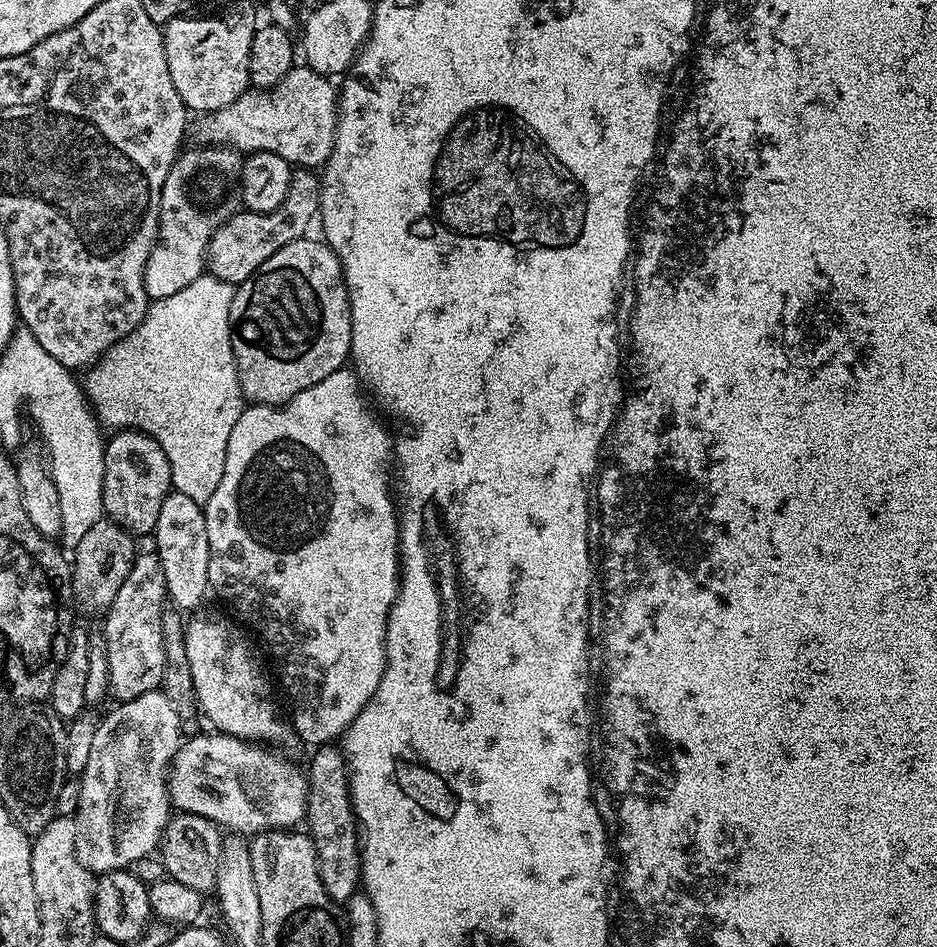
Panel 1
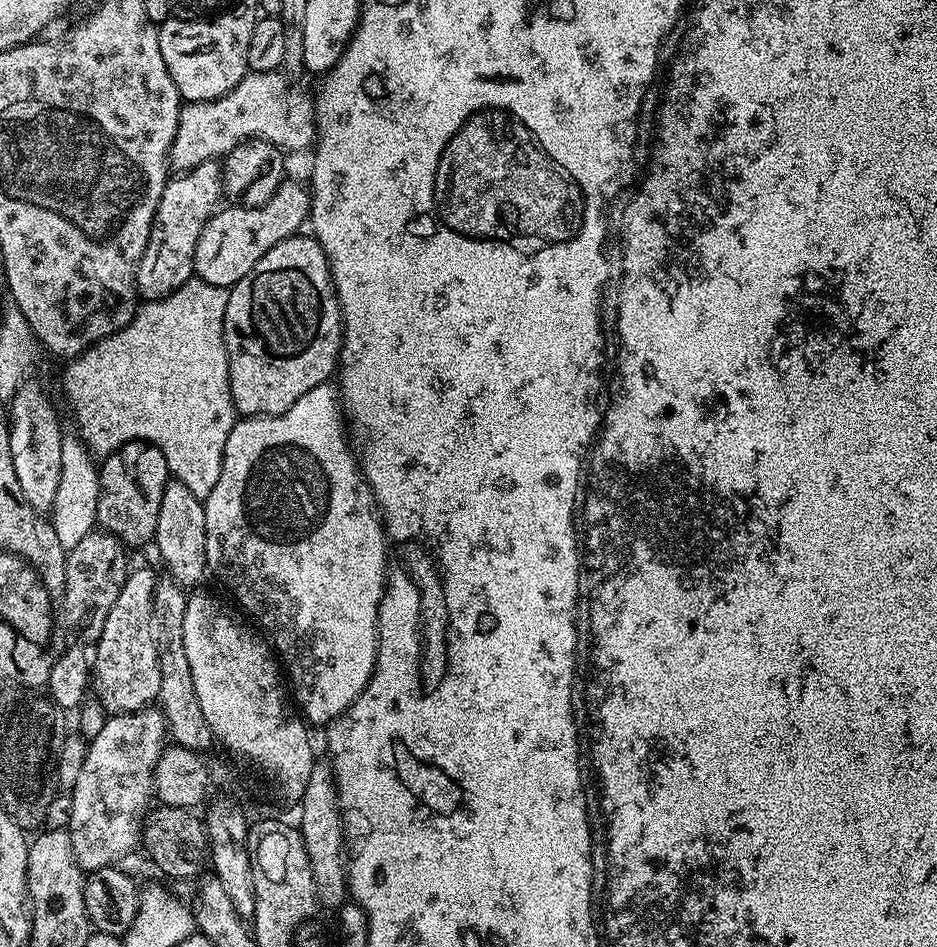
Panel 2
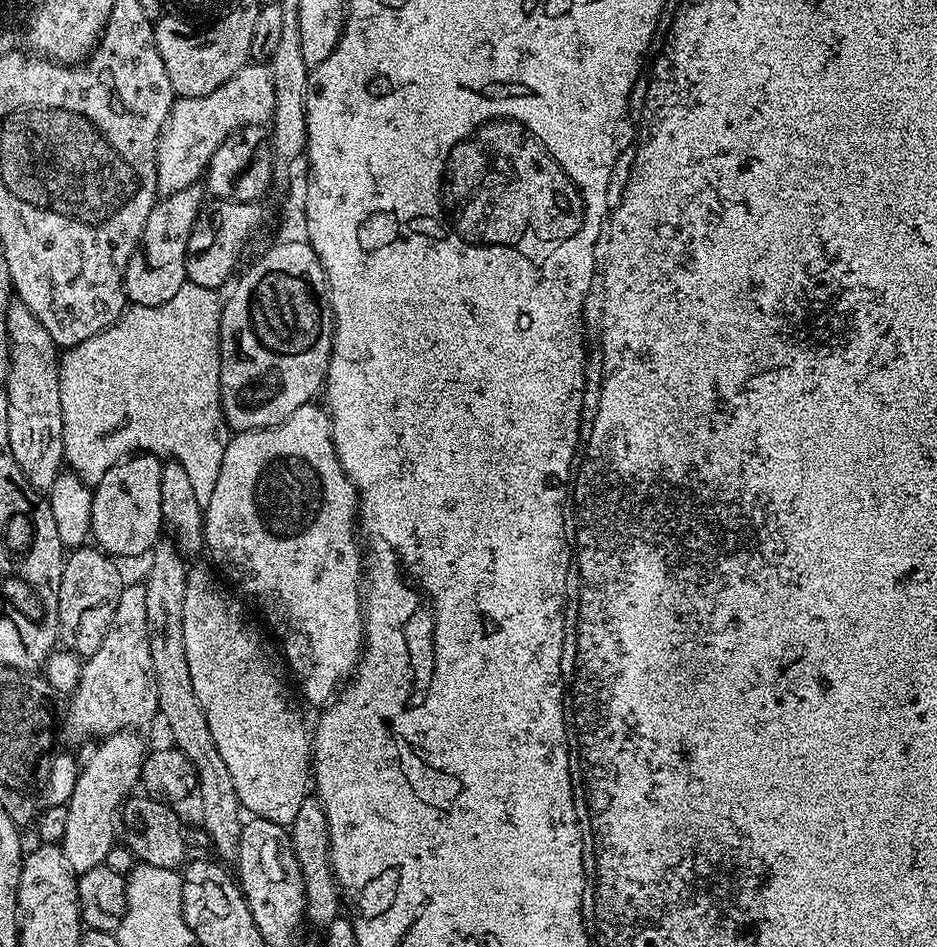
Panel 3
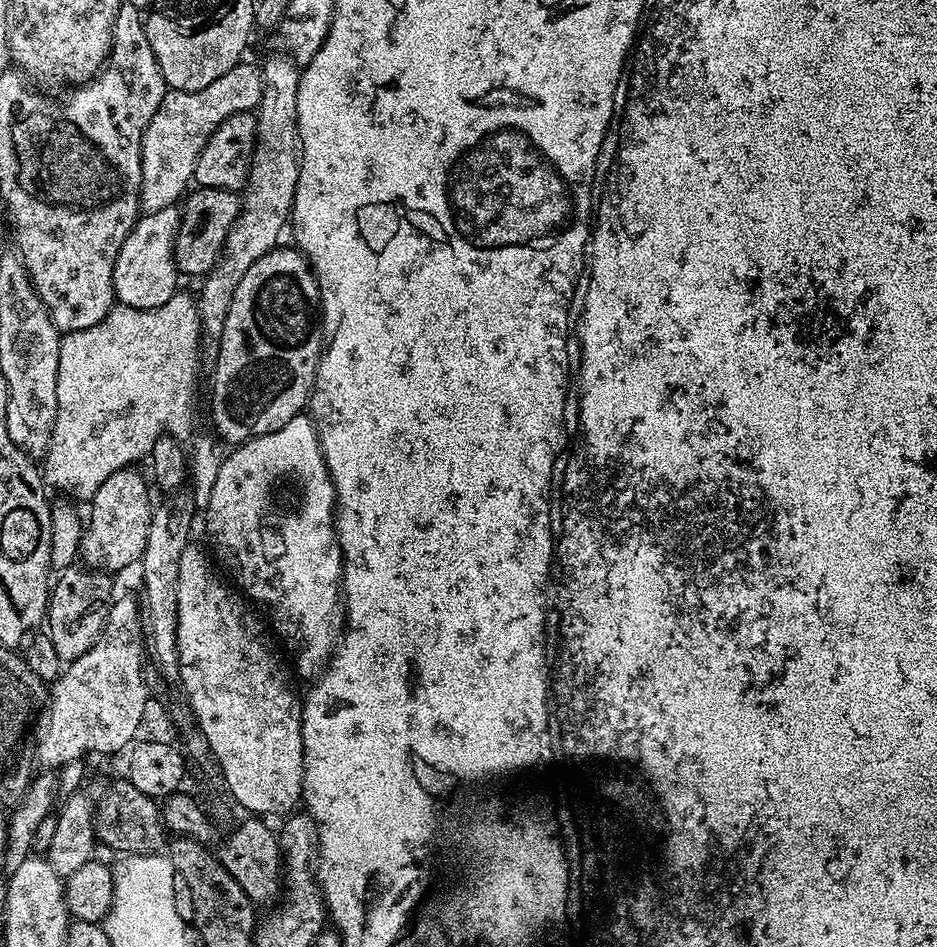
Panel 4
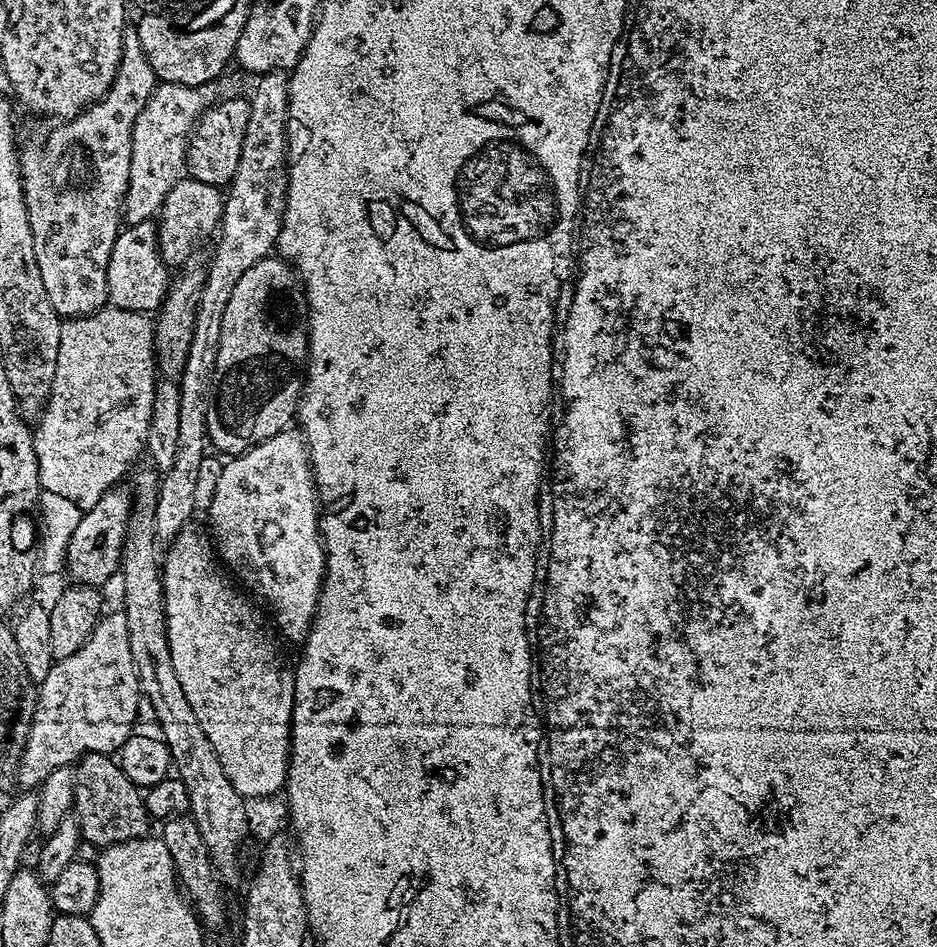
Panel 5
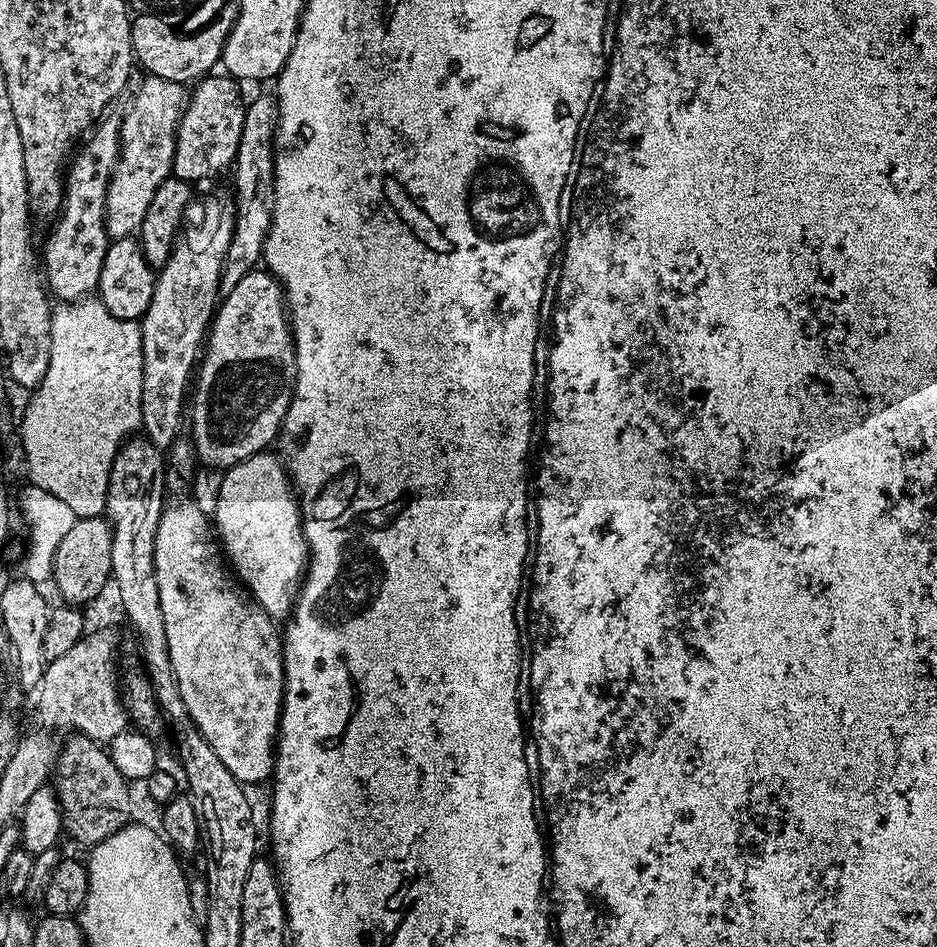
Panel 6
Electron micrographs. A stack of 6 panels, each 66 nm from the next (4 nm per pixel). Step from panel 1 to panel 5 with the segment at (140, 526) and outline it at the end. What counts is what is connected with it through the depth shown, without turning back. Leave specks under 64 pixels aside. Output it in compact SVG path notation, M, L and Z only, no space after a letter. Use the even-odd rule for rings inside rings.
M117 486L81 515L77 529L68 547L67 575L72 575L77 585L103 589L104 583L120 570L124 553L124 539L128 533L128 517L132 515L133 499L123 487Z

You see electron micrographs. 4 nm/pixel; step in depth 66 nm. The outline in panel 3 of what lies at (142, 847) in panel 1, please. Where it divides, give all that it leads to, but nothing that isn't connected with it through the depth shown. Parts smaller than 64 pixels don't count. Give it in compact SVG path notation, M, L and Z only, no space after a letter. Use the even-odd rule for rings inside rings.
M129 730L103 737L97 746L97 754L81 768L78 782L74 782L74 794L67 803L65 836L59 842L64 860L73 873L94 870L94 866L109 859L112 843L118 840L118 813L124 801L137 791L140 771L144 768L146 747L140 734Z

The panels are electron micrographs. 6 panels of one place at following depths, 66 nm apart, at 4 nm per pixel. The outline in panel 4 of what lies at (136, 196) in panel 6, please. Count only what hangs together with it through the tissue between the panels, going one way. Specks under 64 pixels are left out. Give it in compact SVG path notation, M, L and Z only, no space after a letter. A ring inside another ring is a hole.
M216 79L197 92L165 91L162 106L158 106L158 114L150 118L142 138L140 207L145 213L164 214L160 212L166 211L189 191L196 174L198 154L202 154L202 146L206 146L210 134L220 125L216 120L208 120L208 104L220 84L222 82Z

